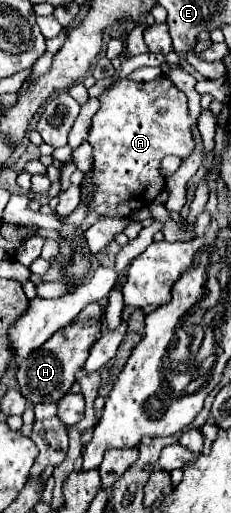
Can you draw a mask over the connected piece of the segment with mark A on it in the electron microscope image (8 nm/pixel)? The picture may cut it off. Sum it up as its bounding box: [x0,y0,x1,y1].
[78,75,196,235]

